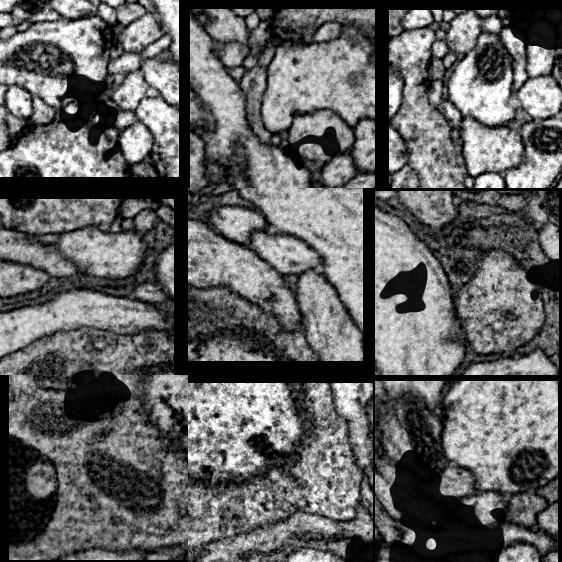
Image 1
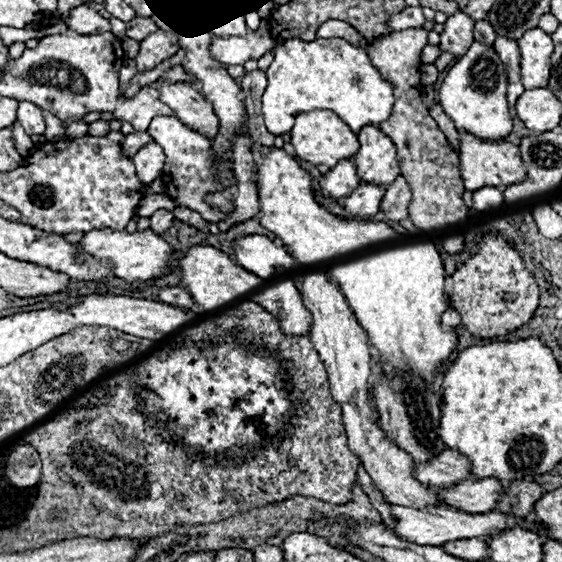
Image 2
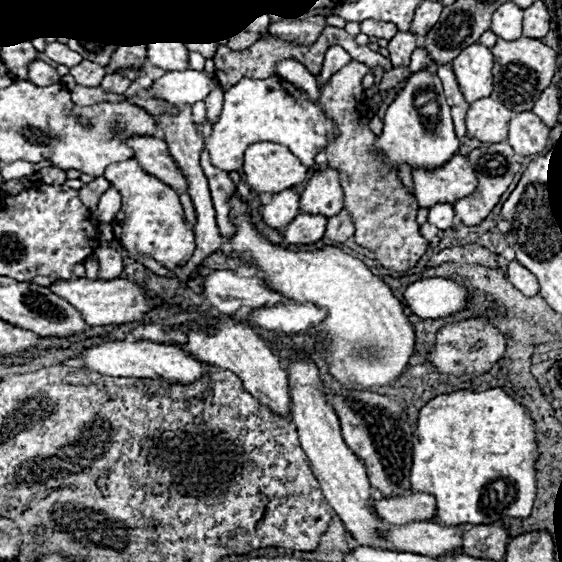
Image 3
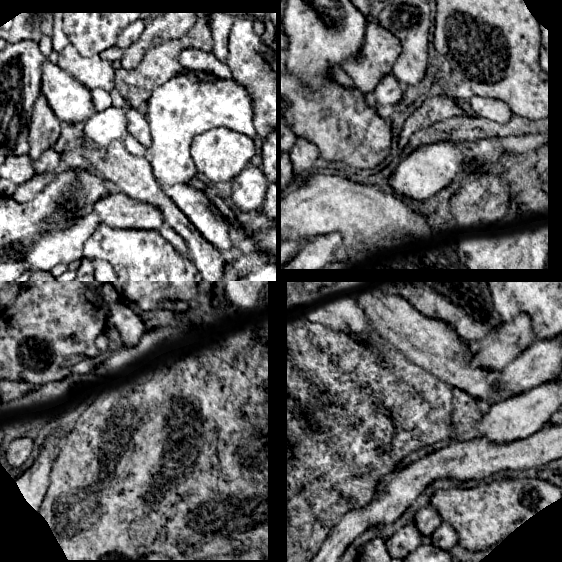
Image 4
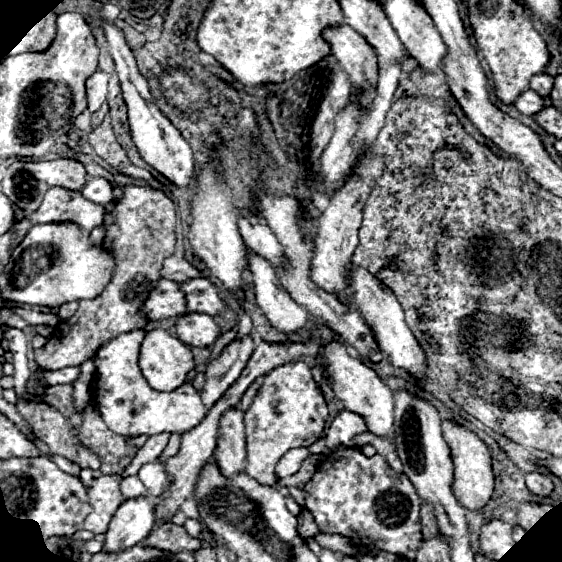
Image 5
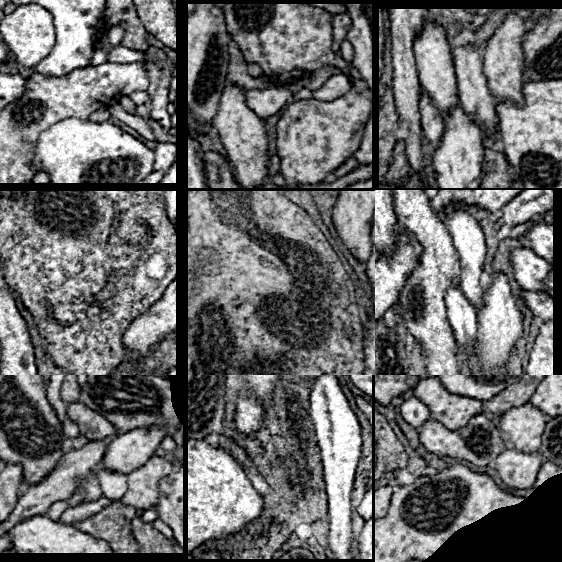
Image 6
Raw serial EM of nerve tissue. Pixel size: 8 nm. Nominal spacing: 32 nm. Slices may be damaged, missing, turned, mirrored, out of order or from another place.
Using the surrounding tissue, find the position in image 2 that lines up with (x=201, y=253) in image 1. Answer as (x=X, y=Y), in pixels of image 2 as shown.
(x=220, y=282)

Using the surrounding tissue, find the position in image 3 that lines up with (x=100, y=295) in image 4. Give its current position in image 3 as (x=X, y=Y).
(x=97, y=231)

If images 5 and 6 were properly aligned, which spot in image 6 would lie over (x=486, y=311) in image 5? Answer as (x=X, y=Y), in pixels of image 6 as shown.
(x=286, y=344)

